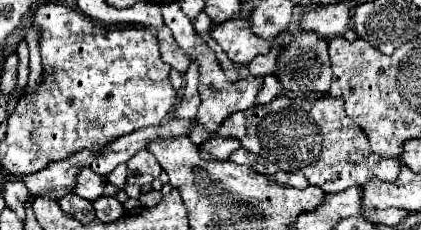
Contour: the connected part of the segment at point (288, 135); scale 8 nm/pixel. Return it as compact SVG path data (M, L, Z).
M276 97L266 105L256 105L254 109L246 109L242 113L232 113L218 127L218 131L214 135L238 137L242 147L248 149L250 153L264 157L266 161L278 165L282 171L302 173L312 185L320 185L326 193L340 193L348 187L362 187L372 179L394 181L400 173L400 157L386 159L386 157L372 153L364 129L352 117L346 115L344 101L338 97L322 97L318 101Z

